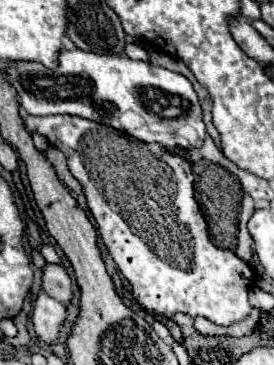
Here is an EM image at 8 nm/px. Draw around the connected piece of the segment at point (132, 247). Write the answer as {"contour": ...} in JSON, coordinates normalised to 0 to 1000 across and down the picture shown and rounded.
{"contour":[[[88,318],[88,351],[109,367],[161,373],[248,433],[255,471],[299,504],[365,647],[438,745],[474,773],[482,805],[518,844],[606,871],[642,855],[745,866],[803,893],[839,893],[912,860],[905,789],[927,773],[927,745],[847,685],[803,685],[766,663],[730,564],[708,548],[708,482],[686,438],[577,395],[533,400],[453,362],[292,318]]]}

